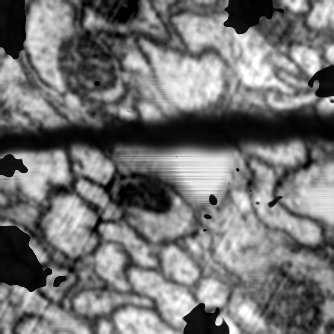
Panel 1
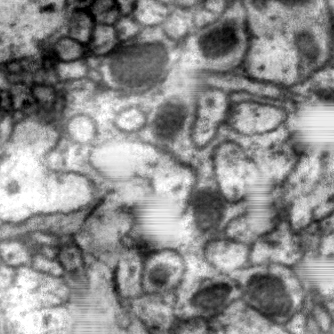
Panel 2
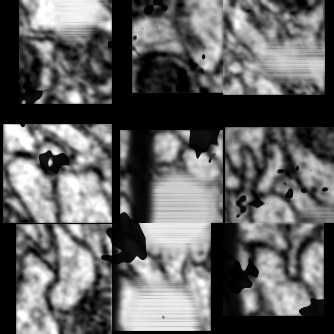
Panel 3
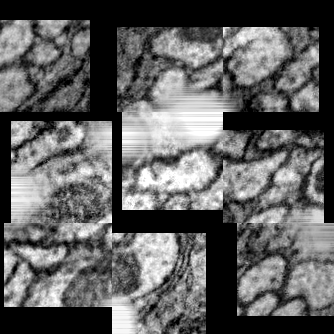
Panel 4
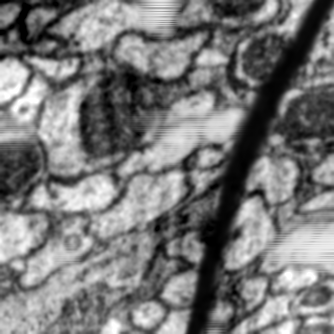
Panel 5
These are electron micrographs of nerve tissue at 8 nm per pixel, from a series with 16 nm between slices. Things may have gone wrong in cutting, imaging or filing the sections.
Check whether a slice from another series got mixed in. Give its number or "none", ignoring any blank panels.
2

